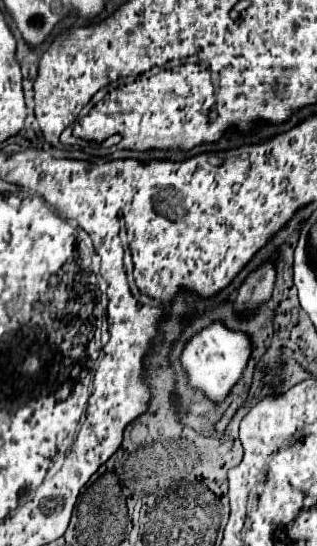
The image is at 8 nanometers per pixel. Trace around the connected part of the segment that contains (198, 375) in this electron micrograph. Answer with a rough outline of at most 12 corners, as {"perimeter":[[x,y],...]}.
{"perimeter":[[216,322],[182,352],[190,386],[220,402],[252,346]]}

